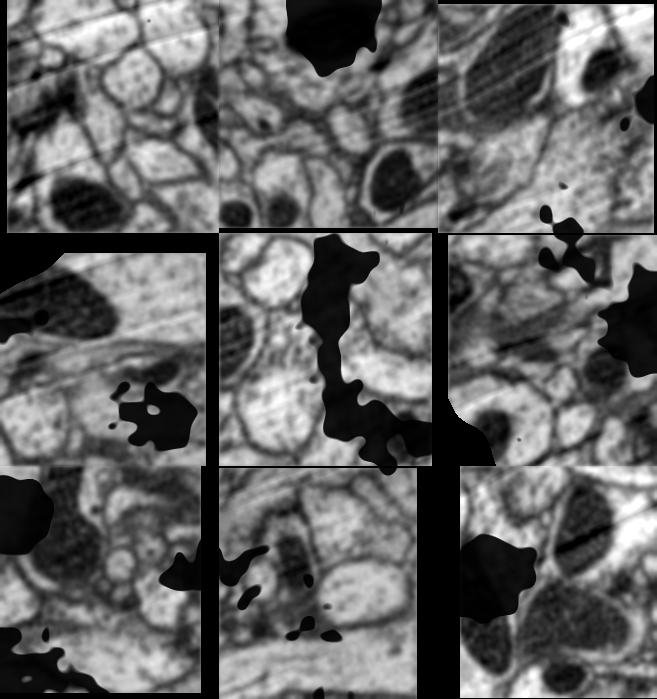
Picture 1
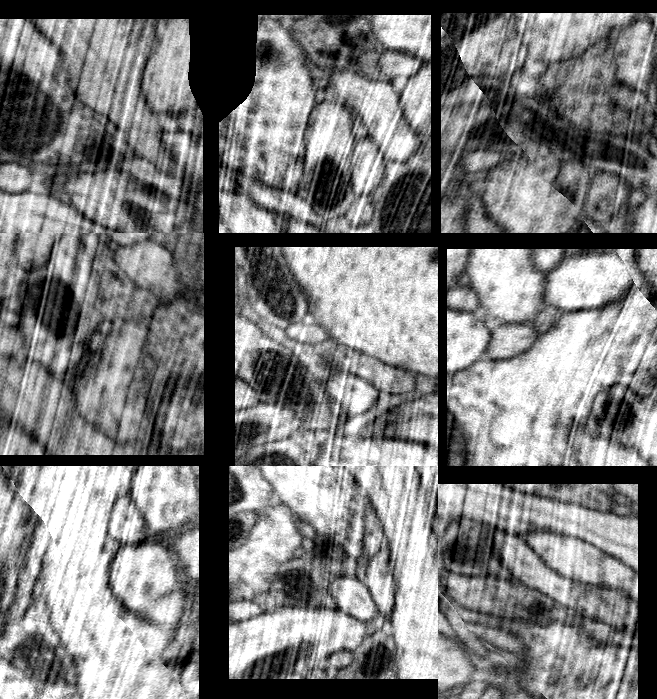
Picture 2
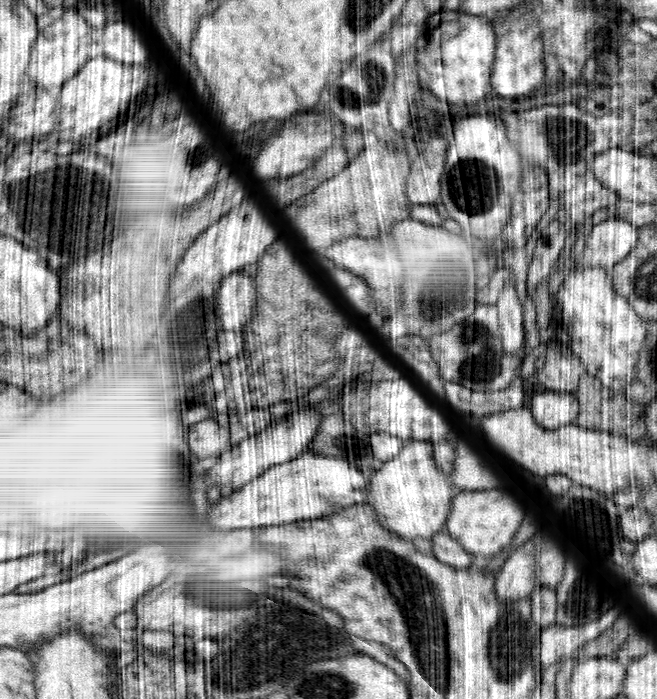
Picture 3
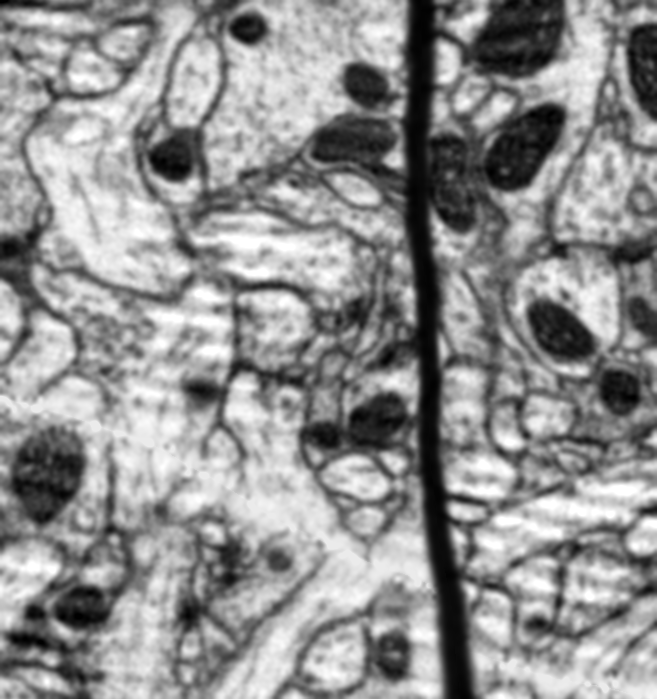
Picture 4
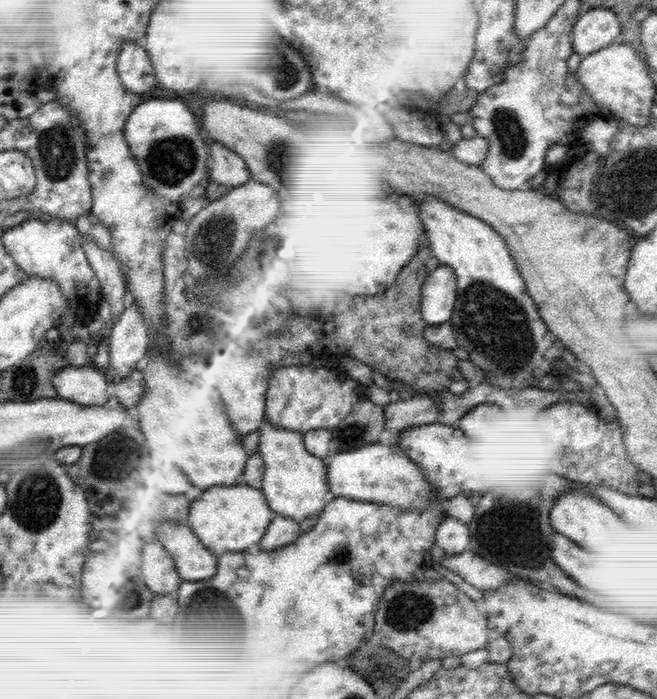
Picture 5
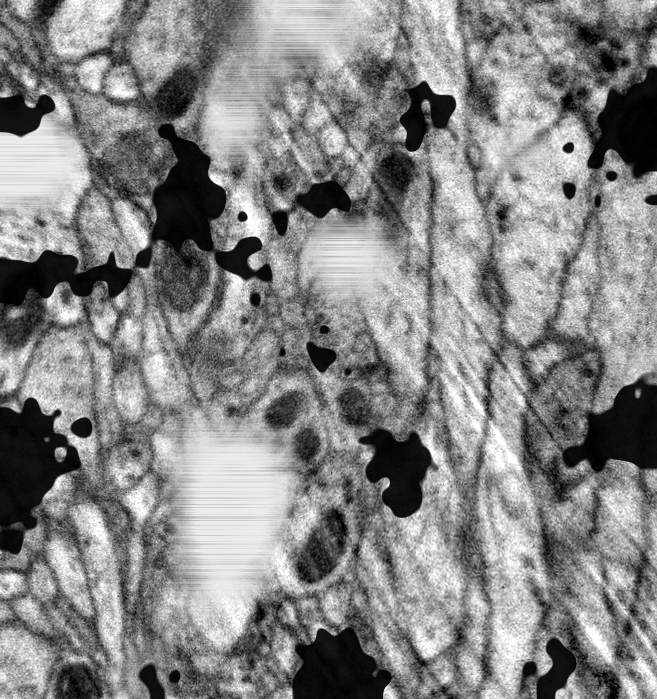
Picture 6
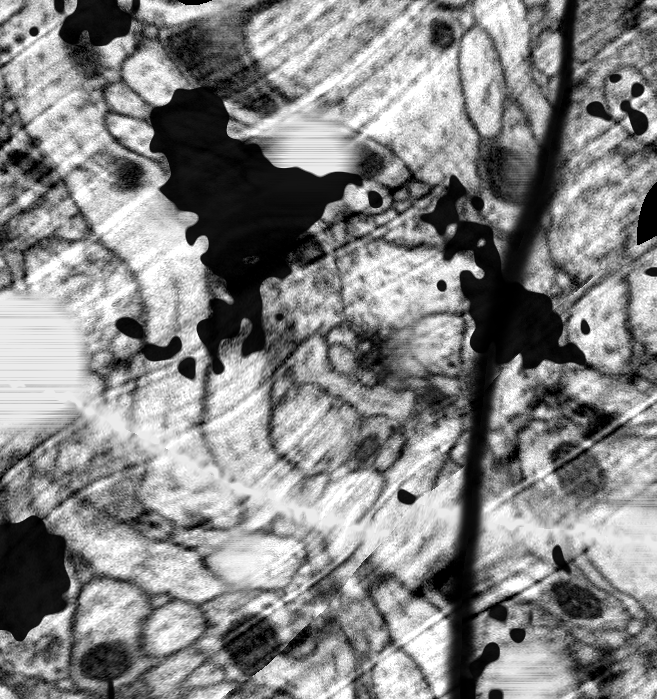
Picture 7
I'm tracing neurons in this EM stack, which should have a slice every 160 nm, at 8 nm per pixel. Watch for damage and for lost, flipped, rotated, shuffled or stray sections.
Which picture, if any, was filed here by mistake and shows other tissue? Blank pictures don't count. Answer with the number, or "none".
6

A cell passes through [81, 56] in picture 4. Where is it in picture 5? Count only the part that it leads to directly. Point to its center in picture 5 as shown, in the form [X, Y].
[617, 79]

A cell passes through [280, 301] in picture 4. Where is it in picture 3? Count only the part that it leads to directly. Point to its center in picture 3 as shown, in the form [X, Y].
[236, 297]

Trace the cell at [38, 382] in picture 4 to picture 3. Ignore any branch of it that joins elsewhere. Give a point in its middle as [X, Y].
[14, 284]

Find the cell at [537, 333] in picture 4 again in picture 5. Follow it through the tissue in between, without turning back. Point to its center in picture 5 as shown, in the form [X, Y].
[51, 250]

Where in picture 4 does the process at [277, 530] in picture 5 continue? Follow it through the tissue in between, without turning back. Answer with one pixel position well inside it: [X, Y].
[367, 520]

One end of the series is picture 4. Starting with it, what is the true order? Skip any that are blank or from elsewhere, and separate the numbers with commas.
4, 7, 2, 5, 3, 1

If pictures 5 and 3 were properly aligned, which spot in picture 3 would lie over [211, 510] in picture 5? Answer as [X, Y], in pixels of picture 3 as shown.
[506, 508]

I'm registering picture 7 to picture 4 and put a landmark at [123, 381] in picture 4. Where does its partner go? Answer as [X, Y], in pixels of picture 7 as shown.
[531, 374]

